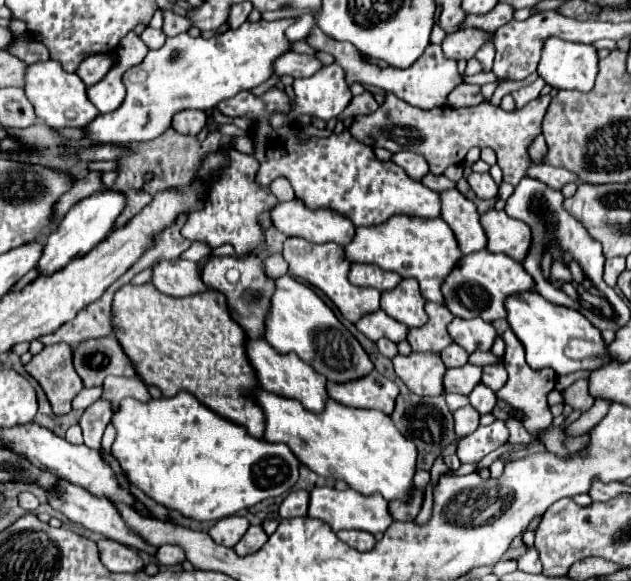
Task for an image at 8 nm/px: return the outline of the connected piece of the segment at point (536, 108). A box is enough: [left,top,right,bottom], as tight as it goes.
[348,93,550,185]

